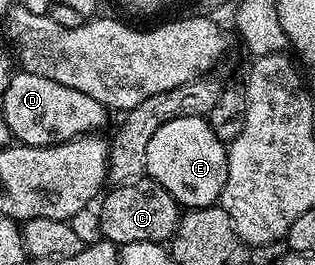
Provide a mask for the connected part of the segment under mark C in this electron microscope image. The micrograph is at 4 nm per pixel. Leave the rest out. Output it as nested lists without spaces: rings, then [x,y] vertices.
[[[150,177],[136,183],[115,185],[102,196],[99,207],[99,235],[116,245],[127,242],[166,244],[179,224],[181,205],[158,181]]]

